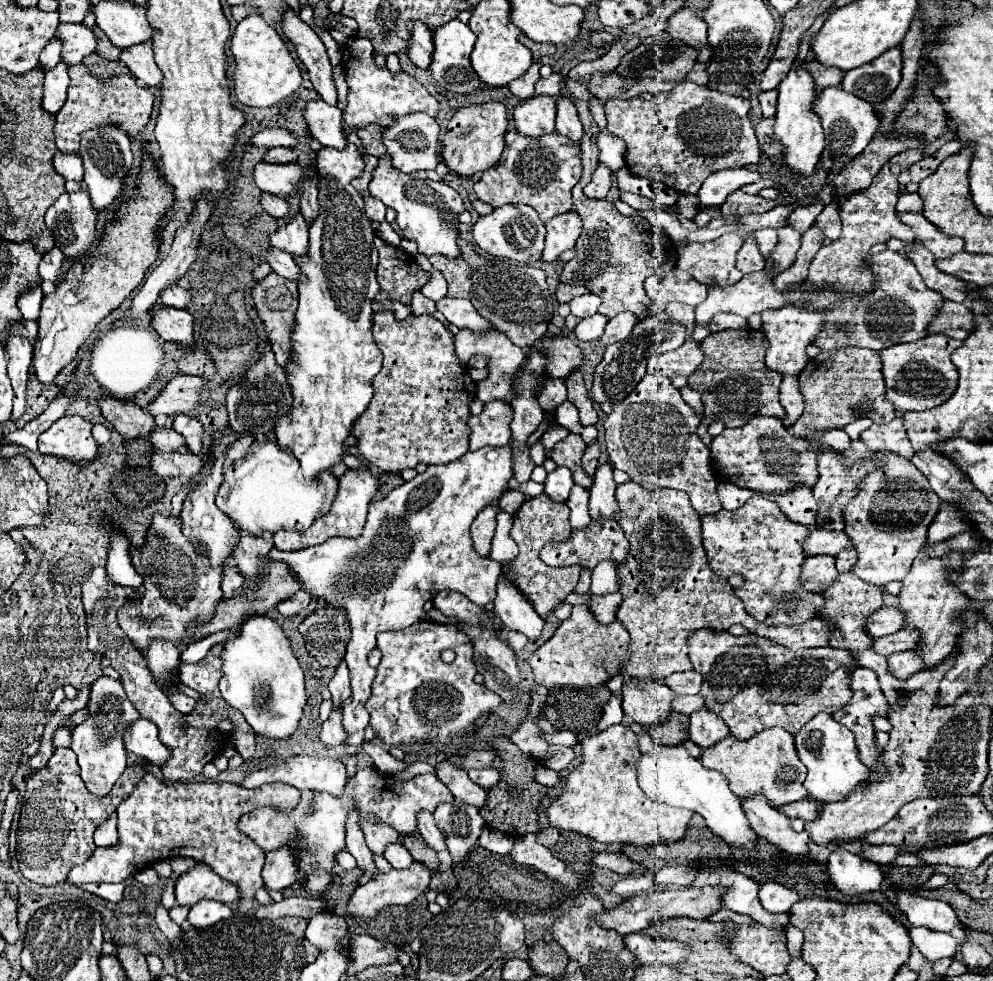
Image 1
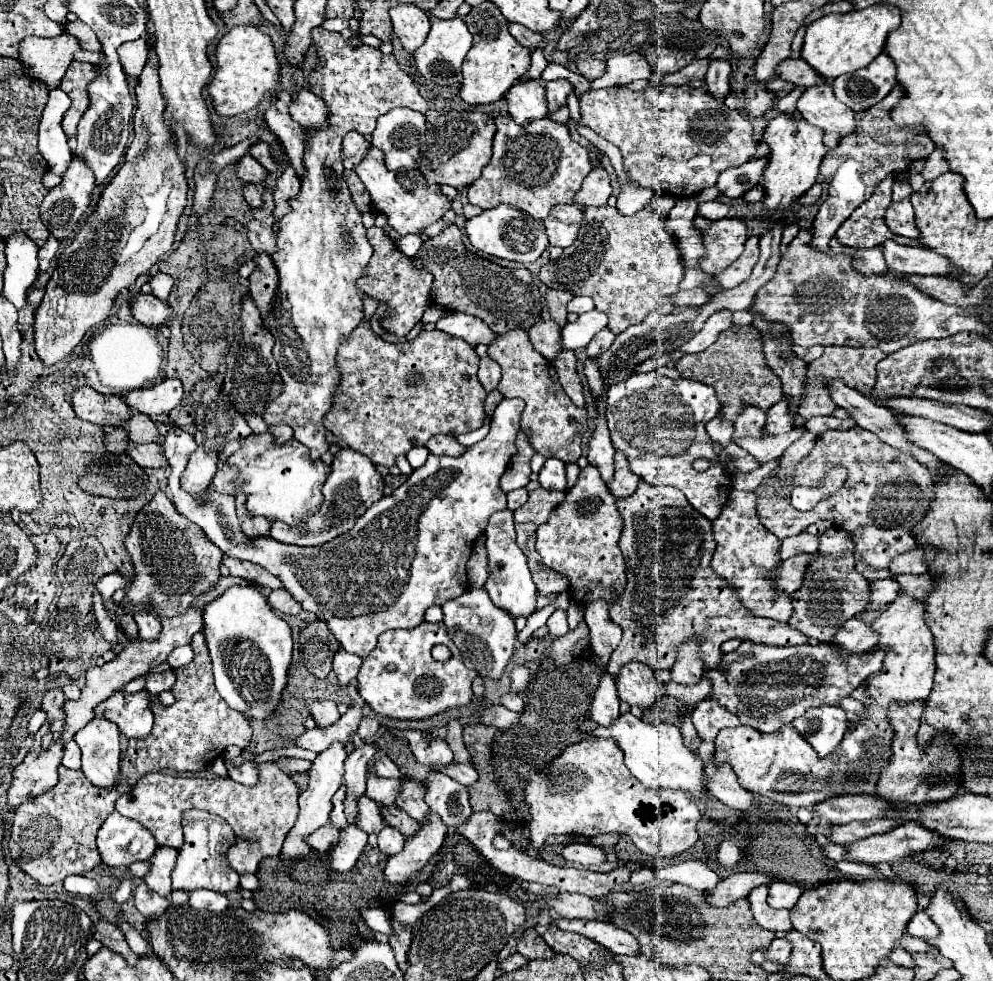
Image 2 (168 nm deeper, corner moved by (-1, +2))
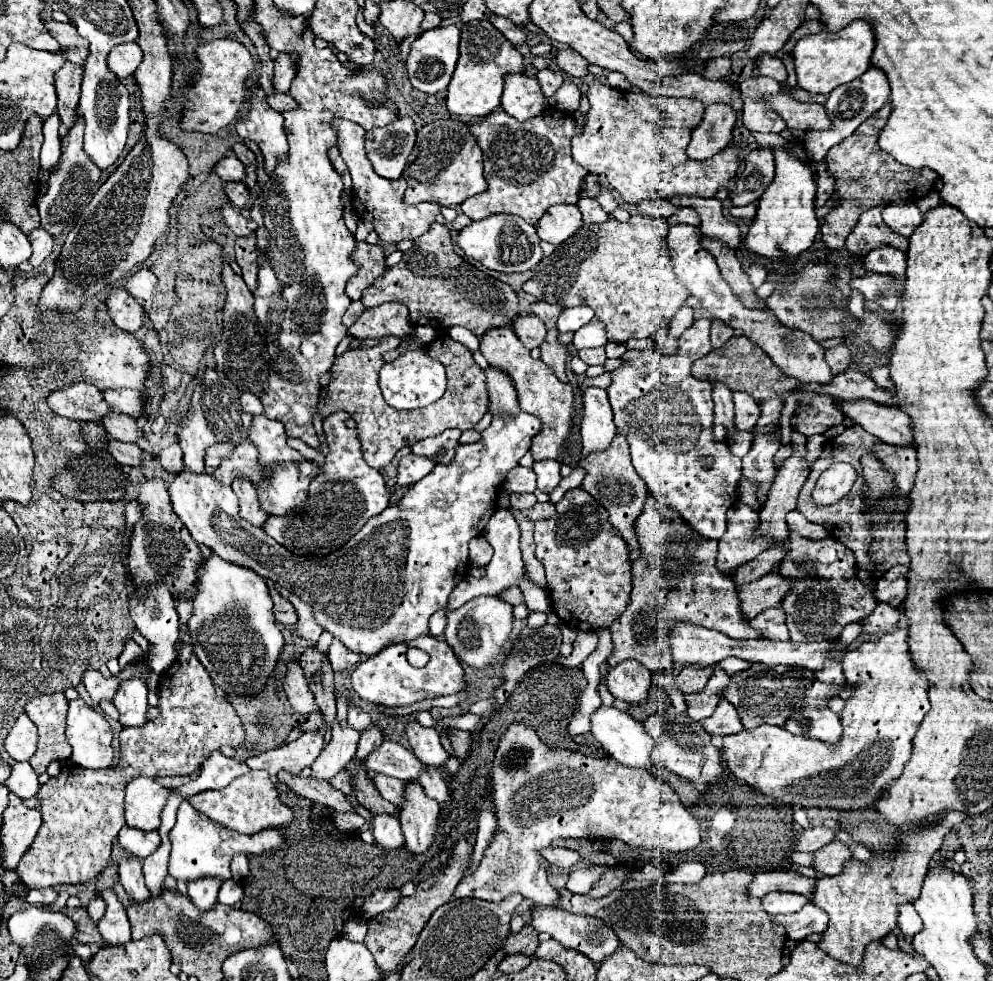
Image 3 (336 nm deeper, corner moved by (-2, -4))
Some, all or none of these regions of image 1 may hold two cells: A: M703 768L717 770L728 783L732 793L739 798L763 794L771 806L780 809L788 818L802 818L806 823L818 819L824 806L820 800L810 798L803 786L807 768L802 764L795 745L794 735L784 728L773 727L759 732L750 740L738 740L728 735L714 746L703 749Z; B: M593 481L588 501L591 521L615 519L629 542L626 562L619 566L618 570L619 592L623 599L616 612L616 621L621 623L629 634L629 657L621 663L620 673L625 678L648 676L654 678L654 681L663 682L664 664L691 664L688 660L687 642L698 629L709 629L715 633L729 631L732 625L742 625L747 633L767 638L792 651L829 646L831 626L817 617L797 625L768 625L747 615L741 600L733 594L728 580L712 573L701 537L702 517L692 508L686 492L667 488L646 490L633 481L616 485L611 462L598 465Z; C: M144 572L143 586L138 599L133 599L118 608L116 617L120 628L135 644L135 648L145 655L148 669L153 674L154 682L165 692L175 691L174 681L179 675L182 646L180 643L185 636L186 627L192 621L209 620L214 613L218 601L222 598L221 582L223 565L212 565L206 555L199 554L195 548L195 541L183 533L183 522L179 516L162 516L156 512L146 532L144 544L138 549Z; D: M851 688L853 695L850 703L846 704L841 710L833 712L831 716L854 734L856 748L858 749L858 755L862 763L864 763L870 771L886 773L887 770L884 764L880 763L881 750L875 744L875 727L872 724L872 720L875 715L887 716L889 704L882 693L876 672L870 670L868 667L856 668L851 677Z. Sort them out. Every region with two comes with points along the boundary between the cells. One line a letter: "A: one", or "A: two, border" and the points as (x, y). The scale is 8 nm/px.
A: two, border (808, 796), (804, 799), (785, 803), (779, 808)
B: two, border (617, 485), (614, 495), (618, 511), (615, 518)
C: two, border (179, 646), (167, 639), (154, 636), (146, 645), (144, 653)
D: one

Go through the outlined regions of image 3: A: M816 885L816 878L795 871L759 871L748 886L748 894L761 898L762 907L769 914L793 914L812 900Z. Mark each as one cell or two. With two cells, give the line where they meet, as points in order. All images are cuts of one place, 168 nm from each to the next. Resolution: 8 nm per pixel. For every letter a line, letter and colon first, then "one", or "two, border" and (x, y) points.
A: two, border (761, 899), (770, 891), (784, 890), (799, 893), (809, 900)

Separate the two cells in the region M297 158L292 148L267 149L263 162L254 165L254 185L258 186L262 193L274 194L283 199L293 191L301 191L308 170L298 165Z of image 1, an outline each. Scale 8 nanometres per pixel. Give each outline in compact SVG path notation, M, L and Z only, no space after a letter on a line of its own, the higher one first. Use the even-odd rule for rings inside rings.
M274 147L267 149L263 162L268 164L289 164L297 162L297 158L298 156L292 148Z
M259 162L253 169L254 185L258 186L262 193L274 194L284 199L293 191L301 191L307 173L308 170L301 168L297 162L289 164Z

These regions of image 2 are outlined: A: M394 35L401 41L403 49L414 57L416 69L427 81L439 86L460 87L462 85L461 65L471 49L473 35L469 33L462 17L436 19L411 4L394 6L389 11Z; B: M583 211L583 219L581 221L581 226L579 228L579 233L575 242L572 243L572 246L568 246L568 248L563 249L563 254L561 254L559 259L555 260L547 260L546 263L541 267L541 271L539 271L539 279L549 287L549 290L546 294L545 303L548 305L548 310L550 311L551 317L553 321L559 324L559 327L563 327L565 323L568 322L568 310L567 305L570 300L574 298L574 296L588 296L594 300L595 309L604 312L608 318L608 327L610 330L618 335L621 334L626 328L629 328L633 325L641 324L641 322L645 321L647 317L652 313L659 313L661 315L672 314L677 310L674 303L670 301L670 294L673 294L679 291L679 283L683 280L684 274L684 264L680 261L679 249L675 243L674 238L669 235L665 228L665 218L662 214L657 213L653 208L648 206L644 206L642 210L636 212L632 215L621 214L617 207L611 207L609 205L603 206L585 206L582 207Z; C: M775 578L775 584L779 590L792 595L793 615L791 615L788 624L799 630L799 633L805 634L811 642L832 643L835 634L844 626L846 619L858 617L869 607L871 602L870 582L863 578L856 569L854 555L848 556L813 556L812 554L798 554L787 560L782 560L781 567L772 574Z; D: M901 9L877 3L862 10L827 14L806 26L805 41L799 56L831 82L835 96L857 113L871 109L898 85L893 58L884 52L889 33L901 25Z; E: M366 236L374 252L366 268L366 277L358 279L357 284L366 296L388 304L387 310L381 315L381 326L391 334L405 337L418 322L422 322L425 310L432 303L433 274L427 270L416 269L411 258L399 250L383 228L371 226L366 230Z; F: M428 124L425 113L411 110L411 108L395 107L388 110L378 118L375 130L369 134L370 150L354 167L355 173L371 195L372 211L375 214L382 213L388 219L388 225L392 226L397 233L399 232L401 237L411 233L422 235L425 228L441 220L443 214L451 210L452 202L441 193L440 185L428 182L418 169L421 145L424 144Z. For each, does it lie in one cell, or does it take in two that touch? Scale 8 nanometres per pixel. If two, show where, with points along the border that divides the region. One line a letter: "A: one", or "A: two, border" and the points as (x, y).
A: two, border (431, 17), (427, 35), (414, 52), (414, 55)
B: two, border (549, 289), (566, 289), (574, 295)
C: two, border (813, 556), (807, 563), (802, 583), (791, 594)
D: two, border (883, 51), (869, 64), (851, 73), (843, 73), (831, 82)
E: one
F: two, border (371, 145), (374, 145), (383, 153), (384, 163), (390, 169), (417, 169)

